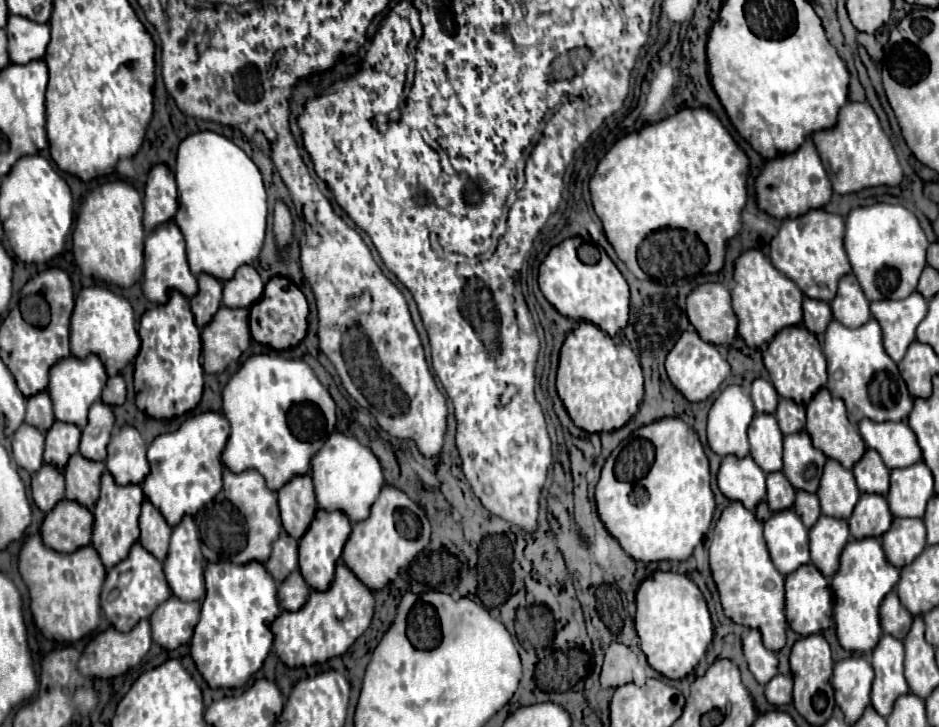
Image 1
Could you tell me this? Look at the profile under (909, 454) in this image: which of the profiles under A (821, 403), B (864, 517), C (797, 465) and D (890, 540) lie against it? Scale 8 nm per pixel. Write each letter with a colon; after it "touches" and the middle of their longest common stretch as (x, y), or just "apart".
A: touches (861, 435)
B: apart
C: apart
D: apart

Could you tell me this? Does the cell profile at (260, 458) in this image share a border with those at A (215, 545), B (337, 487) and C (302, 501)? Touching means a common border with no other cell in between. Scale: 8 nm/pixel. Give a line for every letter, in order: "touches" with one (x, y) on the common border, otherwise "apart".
A: touches (255, 470)
B: touches (318, 450)
C: touches (290, 479)

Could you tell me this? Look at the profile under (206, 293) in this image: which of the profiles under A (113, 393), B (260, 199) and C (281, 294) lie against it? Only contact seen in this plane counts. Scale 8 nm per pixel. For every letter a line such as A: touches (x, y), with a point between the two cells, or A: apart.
A: apart
B: touches (210, 275)
C: apart

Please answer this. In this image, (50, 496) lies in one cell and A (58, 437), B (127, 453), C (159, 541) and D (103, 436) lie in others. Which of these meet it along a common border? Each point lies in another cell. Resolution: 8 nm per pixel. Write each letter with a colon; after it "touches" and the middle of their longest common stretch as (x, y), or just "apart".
A: touches (53, 466)
B: apart
C: apart
D: apart

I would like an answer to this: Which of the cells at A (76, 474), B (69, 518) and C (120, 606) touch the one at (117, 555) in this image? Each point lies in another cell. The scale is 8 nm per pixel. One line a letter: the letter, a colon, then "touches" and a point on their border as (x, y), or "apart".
A: touches (99, 490)
B: touches (92, 525)
C: touches (124, 558)

